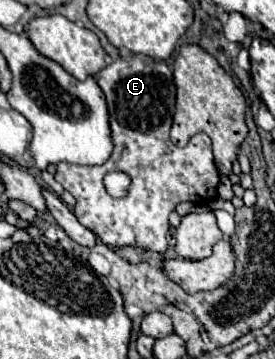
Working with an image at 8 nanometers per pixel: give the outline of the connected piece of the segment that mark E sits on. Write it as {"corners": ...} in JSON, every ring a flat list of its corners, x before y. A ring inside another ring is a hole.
{"corners":[[143,54,117,58,113,64,95,74,95,80,107,98,109,128,119,130,119,136,113,138,113,146,117,148,103,166,59,162,55,180,75,196,77,204,73,212,77,220,93,230,103,244,111,248,137,246,163,254,167,250,165,234,169,230,169,214,181,202,207,202,211,170,213,198,217,196,219,172,213,162,211,140,207,134,197,134,185,148,175,146,169,140,171,116,175,108,175,84,173,72,165,62,157,62],[111,170,121,170,131,176,129,194,121,200,111,198,103,186,103,176]]}

